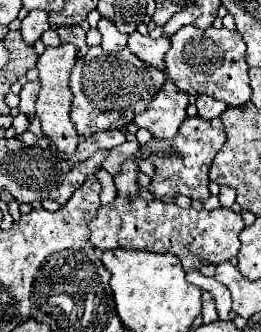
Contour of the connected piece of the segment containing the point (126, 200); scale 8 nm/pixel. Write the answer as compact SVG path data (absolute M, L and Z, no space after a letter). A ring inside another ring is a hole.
M130 156L122 164L122 172L114 176L116 198L108 206L98 208L98 216L90 222L90 242L98 250L148 250L160 254L174 254L180 258L184 270L200 270L202 266L218 266L220 262L228 262L240 250L238 234L244 228L242 216L232 212L230 208L216 210L196 210L196 208L178 208L174 202L152 200L146 202L138 188L140 168L136 158Z

